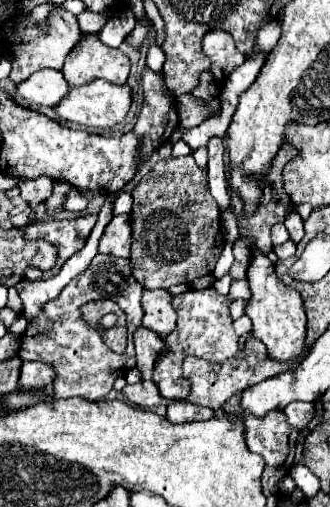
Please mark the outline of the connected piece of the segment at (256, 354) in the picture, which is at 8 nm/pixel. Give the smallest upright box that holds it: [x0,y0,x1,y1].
[182,332,296,414]

